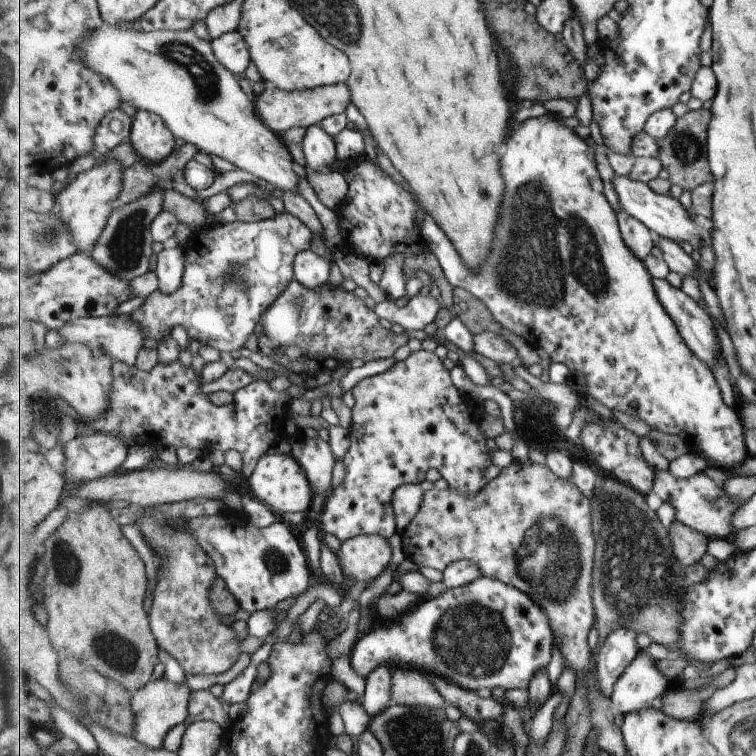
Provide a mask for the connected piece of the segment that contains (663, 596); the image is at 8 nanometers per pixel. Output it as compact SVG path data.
M605 475L601 484L601 494L592 500L593 528L596 534L596 562L593 573L592 597L596 607L596 624L599 638L593 650L595 674L599 672L599 652L611 632L618 628L629 628L637 633L647 633L655 643L675 644L681 642L681 610L685 606L685 568L677 560L677 554L670 538L670 529L661 524L655 510L649 508L645 496L632 486L623 484Z

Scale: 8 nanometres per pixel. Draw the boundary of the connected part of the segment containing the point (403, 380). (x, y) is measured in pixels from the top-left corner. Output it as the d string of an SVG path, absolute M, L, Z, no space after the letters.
M421 348L414 353L410 353L406 359L397 361L388 371L359 381L354 385L351 391L355 398L355 404L351 408L353 424L351 424L349 428L350 433L348 436L351 439L351 448L349 448L349 452L347 452L343 460L346 467L346 476L342 483L331 491L330 497L325 500L321 508L322 522L320 529L333 534L333 536L341 542L345 542L359 535L379 535L385 538L391 538L393 534L399 533L393 504L393 496L396 494L397 488L405 484L421 484L421 482L427 478L427 472L429 472L431 468L436 468L449 486L455 490L455 492L463 494L463 496L475 496L475 494L479 494L479 492L489 484L485 472L487 472L489 466L494 463L493 458L491 458L491 451L487 448L487 444L485 444L487 436L483 436L484 433L481 431L481 428L479 428L477 420L469 418L469 416L471 416L469 410L475 410L477 404L474 400L467 400L467 402L463 400L463 396L461 396L463 393L455 388L455 384L453 384L453 380L451 380L451 372L443 366L441 358L439 358L435 352Z

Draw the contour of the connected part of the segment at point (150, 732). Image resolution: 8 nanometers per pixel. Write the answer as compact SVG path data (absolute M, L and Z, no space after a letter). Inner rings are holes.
M164 677L151 679L147 685L133 693L133 712L135 714L135 730L132 735L135 740L145 744L147 748L163 748L163 740L167 732L185 722L189 715L189 698L191 690L187 684L176 684Z

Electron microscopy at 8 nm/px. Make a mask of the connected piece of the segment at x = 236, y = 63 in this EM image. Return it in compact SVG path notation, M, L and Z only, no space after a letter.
M230 32L212 40L213 52L219 62L236 75L244 75L251 66L252 56L243 34Z

